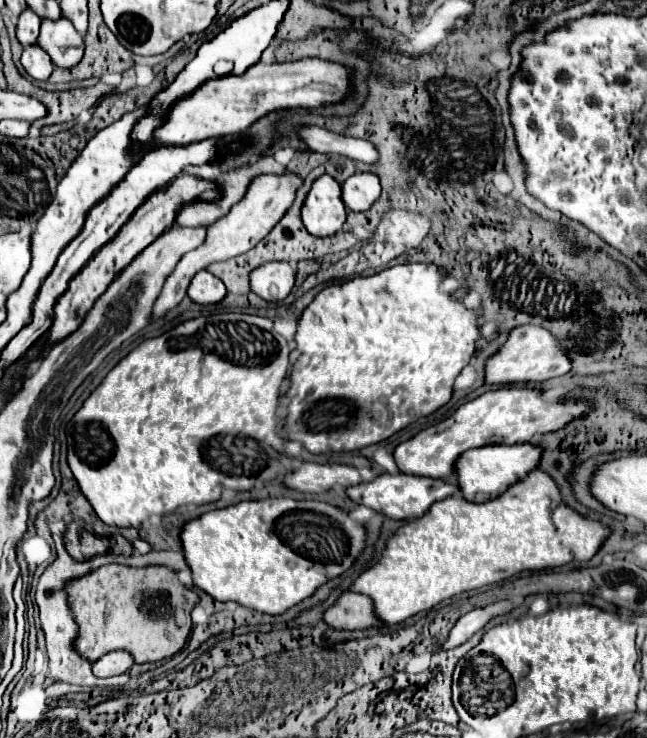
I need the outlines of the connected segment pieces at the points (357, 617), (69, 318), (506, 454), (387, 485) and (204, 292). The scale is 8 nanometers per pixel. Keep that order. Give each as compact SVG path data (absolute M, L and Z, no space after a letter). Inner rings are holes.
M341 593L341 597L323 613L323 621L333 627L333 629L367 629L367 627L383 627L379 619L371 613L371 601L365 595L355 595L355 593Z
M177 177L173 181L173 185L165 191L165 193L153 193L151 197L147 197L143 201L143 205L129 217L129 221L119 229L119 233L105 243L91 259L89 263L77 273L77 277L69 283L67 293L59 299L59 303L55 305L55 321L49 329L49 333L45 335L45 345L53 345L59 339L67 337L71 331L75 331L75 327L79 327L79 323L83 323L83 315L93 307L93 303L105 293L105 289L111 285L111 281L117 277L117 273L123 271L123 267L127 267L127 263L131 263L131 259L135 259L135 255L139 255L149 243L153 243L163 231L167 231L173 221L175 221L175 211L187 203L187 201L195 201L195 199L205 199L205 201L215 201L219 199L219 189L213 181L209 179L201 179L201 177Z
M529 443L525 445L495 445L495 447L477 447L471 451L465 451L457 463L457 487L461 489L461 495L469 499L471 503L485 503L495 499L495 495L501 495L511 483L517 483L523 479L529 471L537 467L539 461L539 447L533 447Z
M381 473L369 483L347 487L345 493L351 501L371 507L373 511L383 513L389 519L415 519L415 517L421 517L431 507L431 503L457 493L457 487L443 483L441 479L427 479L427 477L415 477L415 475L403 475L403 473L397 473L397 475Z
M199 271L191 285L189 285L189 291L187 295L195 301L195 303L201 303L201 305L209 305L209 303L219 303L223 297L225 297L225 285L219 277L211 275L209 271Z

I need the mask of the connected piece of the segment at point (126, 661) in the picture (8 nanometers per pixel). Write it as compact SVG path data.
M111 651L101 659L97 659L91 669L95 677L113 677L125 673L131 665L133 665L131 655L127 655L125 651Z

